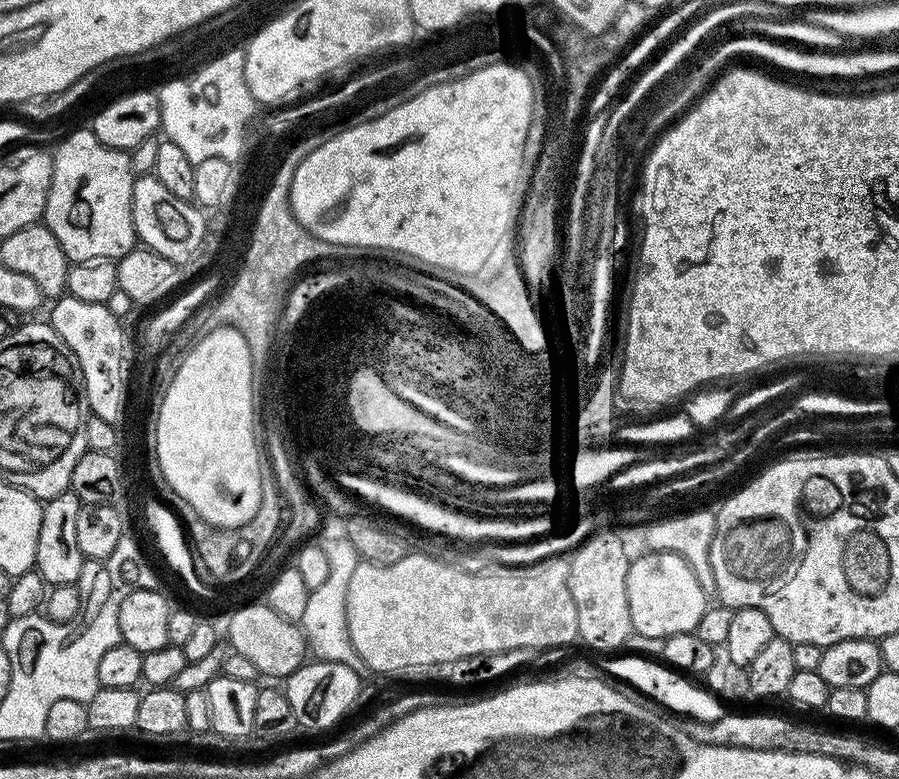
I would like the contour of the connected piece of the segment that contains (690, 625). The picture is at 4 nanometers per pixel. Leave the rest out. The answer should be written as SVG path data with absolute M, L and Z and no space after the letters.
M645 551L645 556L640 556L631 561L628 566L628 601L630 602L630 618L632 627L637 633L644 636L653 636L656 642L663 641L665 636L682 634L683 632L695 632L698 622L702 618L706 607L706 594L702 586L698 586L698 578L694 578L694 570L686 566L686 562L678 554L673 552Z

